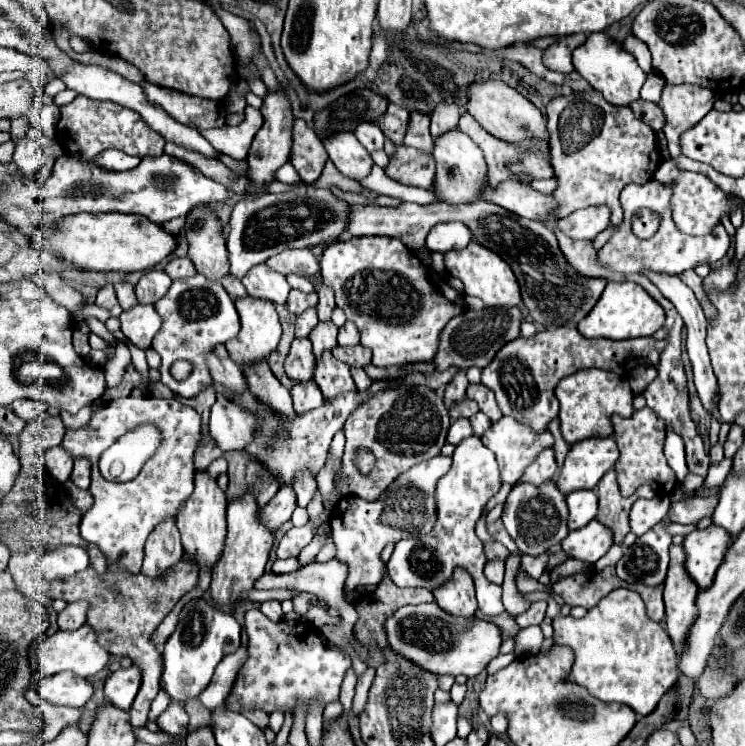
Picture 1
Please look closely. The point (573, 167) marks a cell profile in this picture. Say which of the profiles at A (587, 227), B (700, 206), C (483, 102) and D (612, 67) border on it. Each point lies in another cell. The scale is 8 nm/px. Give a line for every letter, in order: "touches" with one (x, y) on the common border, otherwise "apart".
A: touches (588, 207)
B: touches (656, 169)
C: touches (546, 127)
D: touches (607, 100)

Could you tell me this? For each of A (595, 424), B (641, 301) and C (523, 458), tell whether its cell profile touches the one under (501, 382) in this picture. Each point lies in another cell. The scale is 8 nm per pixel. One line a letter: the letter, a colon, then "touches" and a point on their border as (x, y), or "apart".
A: touches (575, 372)
B: touches (608, 338)
C: touches (525, 424)

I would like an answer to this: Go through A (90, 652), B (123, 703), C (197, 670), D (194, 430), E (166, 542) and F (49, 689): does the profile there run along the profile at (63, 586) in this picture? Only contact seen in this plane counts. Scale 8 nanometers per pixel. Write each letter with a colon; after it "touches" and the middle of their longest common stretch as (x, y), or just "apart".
A: touches (98, 637)
B: touches (139, 686)
C: touches (163, 668)
D: touches (124, 569)
E: touches (165, 574)
F: apart

